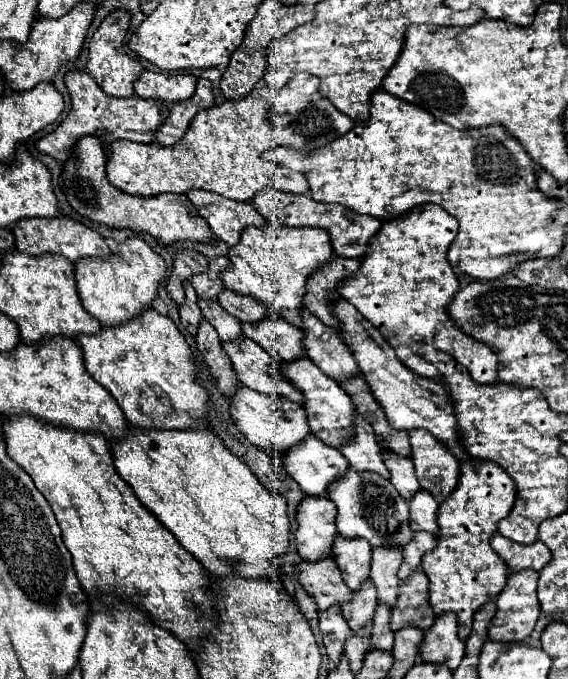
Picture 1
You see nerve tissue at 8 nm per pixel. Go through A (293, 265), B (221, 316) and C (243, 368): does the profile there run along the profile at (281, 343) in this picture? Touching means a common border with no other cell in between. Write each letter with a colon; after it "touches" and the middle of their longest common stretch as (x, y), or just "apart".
A: touches (285, 320)
B: touches (241, 329)
C: touches (262, 348)

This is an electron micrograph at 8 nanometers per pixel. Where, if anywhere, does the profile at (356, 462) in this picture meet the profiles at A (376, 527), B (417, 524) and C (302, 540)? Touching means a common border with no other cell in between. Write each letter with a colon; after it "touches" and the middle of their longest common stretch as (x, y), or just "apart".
A: touches (371, 472)
B: apart
C: apart

